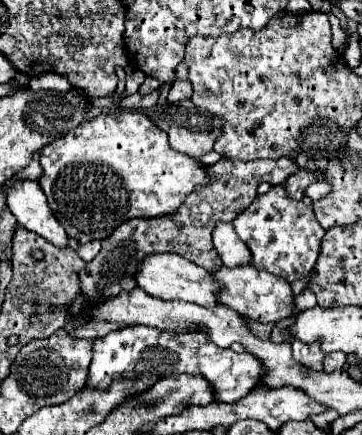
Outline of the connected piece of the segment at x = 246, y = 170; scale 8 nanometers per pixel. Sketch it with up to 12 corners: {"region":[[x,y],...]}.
{"region":[[220,159],[176,215],[130,219],[80,271],[86,303],[136,287],[142,259],[220,269],[216,223],[280,185],[288,159]]}

